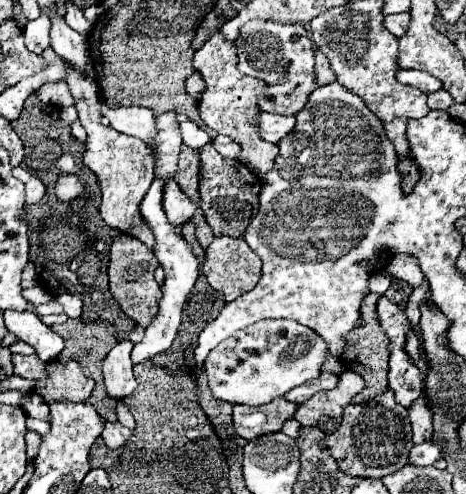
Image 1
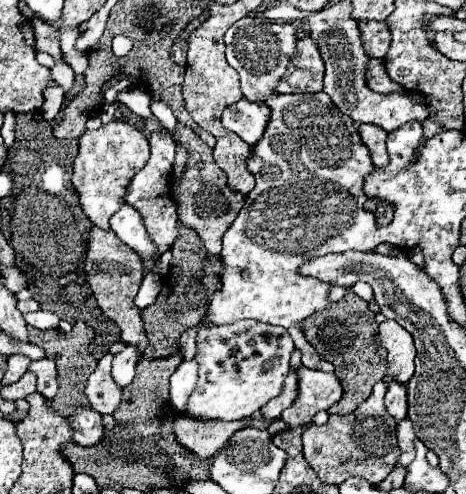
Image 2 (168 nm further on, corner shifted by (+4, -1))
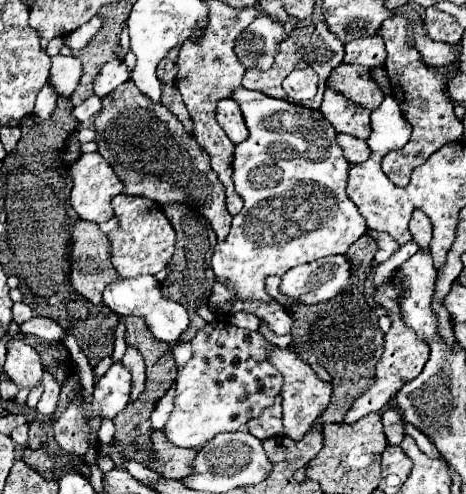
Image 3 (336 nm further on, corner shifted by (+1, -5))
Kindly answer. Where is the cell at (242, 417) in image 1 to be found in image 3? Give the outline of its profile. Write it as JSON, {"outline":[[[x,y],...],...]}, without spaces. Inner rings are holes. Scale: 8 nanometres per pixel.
{"outline":[[[155,430],[151,434],[151,442],[157,452],[157,462],[151,466],[155,472],[163,474],[165,478],[183,478],[191,474],[191,462],[195,460],[199,450],[175,448],[173,444],[167,444],[163,430]]]}

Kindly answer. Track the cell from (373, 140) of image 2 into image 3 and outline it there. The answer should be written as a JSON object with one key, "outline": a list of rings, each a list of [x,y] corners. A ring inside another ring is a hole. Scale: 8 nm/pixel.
{"outline":[[[337,134],[337,142],[343,148],[345,158],[353,164],[359,164],[359,162],[367,160],[367,156],[371,156],[371,150],[365,144],[365,140],[359,140],[359,138],[347,136],[347,134]]]}

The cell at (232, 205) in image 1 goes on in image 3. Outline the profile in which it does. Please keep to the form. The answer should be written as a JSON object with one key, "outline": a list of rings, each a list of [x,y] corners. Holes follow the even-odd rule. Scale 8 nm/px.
{"outline":[[[129,80],[103,98],[103,110],[95,118],[95,128],[99,152],[125,182],[123,192],[145,196],[157,204],[197,204],[197,210],[207,216],[207,222],[217,232],[217,240],[225,240],[233,218],[225,206],[223,186],[211,170],[209,156],[163,104],[153,104]]]}

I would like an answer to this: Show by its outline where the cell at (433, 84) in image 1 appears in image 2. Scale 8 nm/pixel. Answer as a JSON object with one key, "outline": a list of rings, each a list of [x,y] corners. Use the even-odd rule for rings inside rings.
{"outline":[[[368,60],[366,64],[366,84],[368,88],[372,88],[378,94],[392,94],[392,92],[404,92],[404,88],[400,88],[400,84],[392,82],[386,74],[384,62],[382,60]]]}

